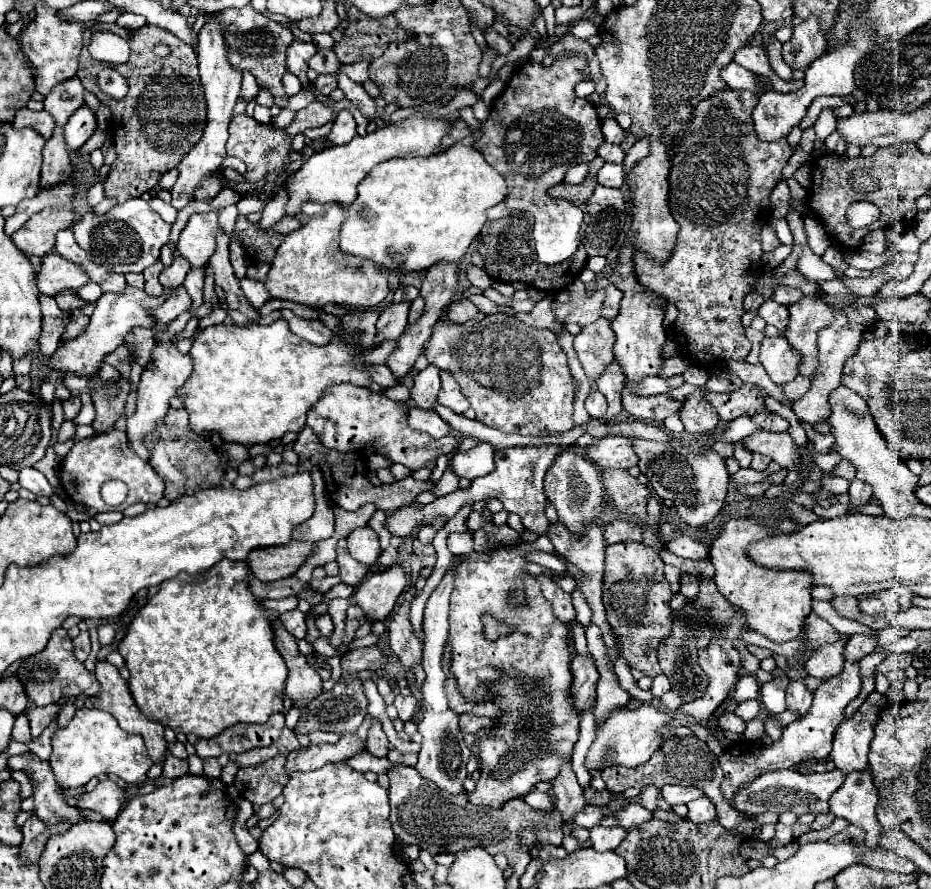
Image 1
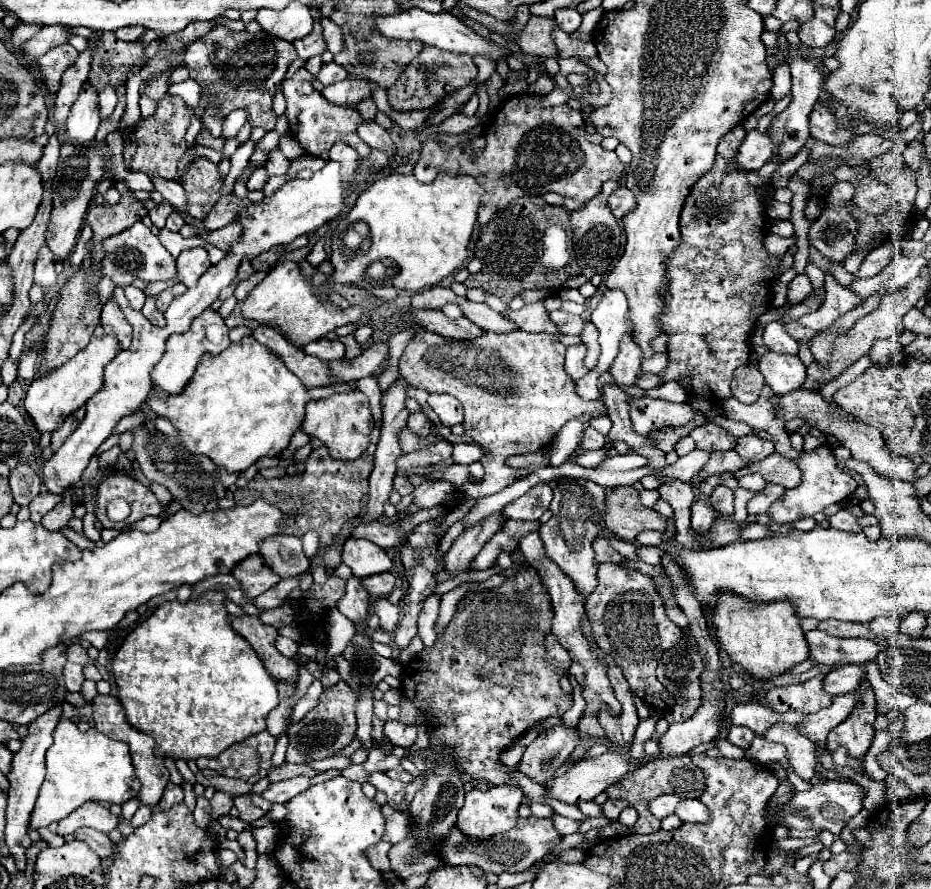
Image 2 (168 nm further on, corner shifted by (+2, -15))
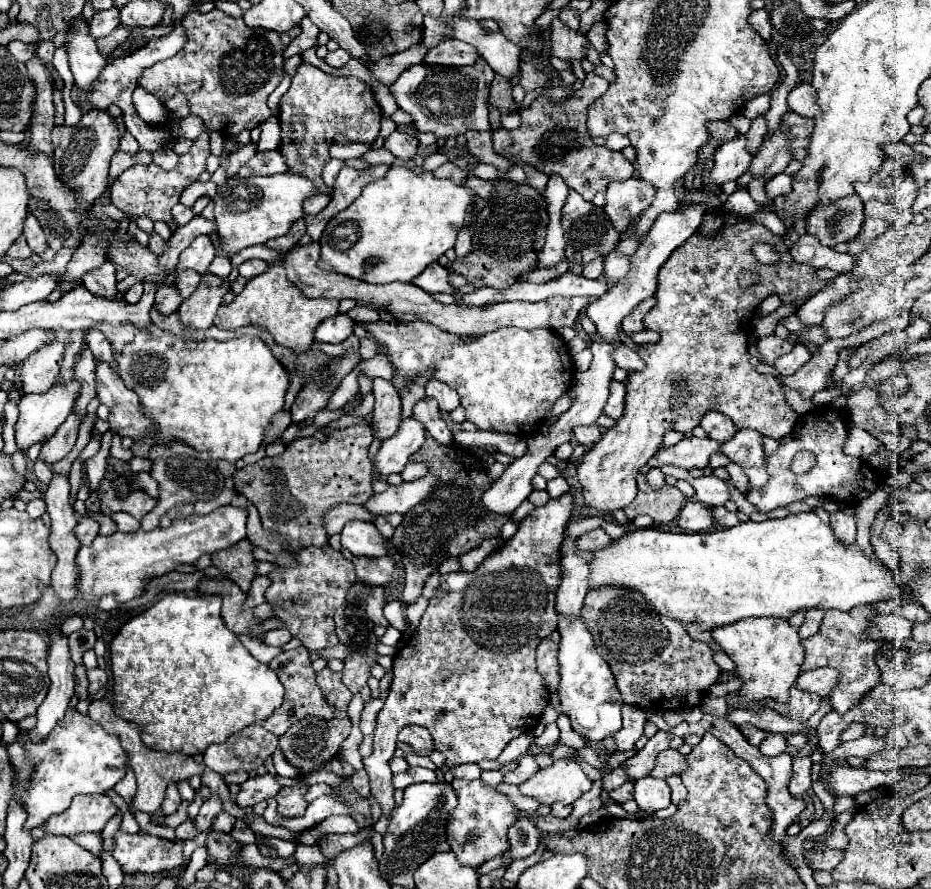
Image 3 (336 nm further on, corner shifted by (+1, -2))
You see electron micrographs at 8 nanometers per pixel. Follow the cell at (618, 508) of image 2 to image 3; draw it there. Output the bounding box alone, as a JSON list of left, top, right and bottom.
[623,474,685,524]

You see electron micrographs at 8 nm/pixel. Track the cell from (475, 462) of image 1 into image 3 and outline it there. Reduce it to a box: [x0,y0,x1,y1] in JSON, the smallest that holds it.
[365,474,435,518]

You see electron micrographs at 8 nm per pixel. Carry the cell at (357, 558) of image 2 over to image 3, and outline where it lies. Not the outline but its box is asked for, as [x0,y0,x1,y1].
[341,522,387,558]

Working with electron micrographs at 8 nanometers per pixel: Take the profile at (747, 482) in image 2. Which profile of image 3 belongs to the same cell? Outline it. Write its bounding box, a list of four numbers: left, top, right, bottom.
[727,464,749,494]

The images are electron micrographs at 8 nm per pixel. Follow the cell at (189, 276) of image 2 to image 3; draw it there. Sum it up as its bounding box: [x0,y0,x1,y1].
[177,236,215,274]

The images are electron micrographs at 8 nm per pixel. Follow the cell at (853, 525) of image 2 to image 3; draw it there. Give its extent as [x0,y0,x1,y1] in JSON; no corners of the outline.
[831,512,855,546]

